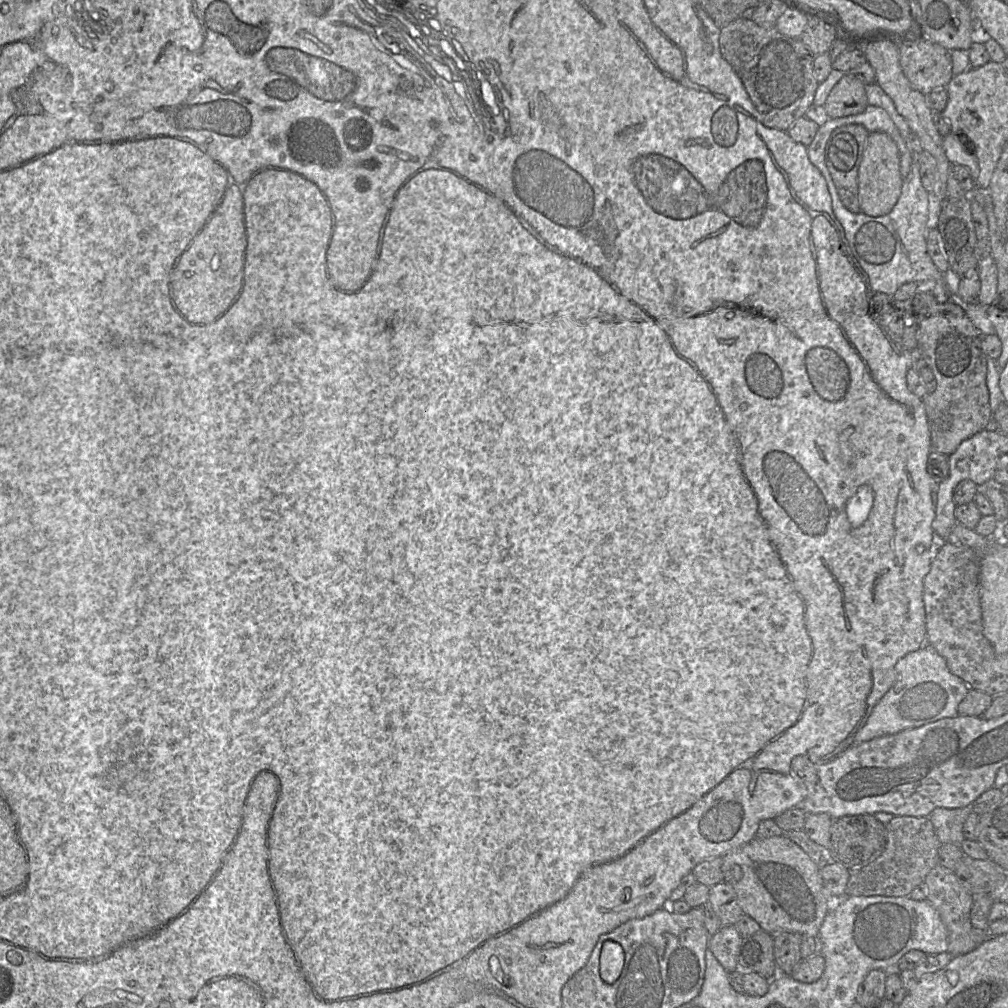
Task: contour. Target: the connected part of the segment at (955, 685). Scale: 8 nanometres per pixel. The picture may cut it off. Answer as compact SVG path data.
M924 645L899 659L895 671L895 683L875 705L866 723L855 735L853 744L956 717L959 715L959 703L971 690L964 681L949 671L945 659L930 645Z

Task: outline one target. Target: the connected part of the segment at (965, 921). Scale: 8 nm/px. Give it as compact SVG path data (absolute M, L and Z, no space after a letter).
M936 865L925 877L926 900L937 910L947 929L948 949L953 956L966 954L980 946L989 937L988 930L979 930L972 926L970 912L973 905L973 895L968 892L954 871Z

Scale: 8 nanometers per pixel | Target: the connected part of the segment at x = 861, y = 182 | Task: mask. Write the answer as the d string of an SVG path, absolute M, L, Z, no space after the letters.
M869 133L858 170L858 191L861 212L869 216L888 214L901 194L903 177L896 143L885 133Z

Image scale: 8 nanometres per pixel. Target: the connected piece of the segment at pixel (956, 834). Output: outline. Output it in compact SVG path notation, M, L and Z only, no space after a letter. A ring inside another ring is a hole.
M936 808L927 817L932 822L942 844L961 845L965 839L963 825L969 808Z

